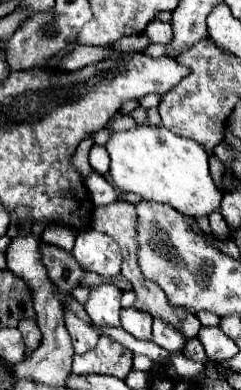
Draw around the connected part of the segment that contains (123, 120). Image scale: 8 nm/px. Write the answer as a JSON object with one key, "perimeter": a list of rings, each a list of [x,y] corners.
{"perimeter":[[[120,113],[111,118],[108,124],[110,124],[113,131],[128,130],[136,126],[135,120],[130,115],[122,115]]]}

